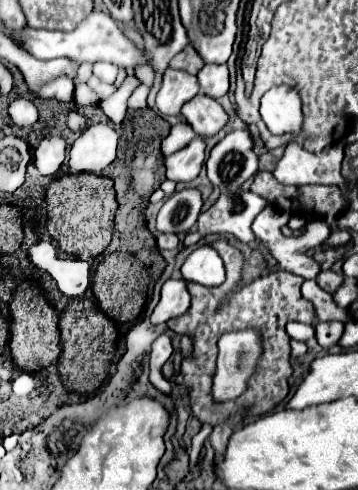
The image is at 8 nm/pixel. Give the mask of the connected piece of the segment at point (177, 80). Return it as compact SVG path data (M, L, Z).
M166 67L162 73L162 85L156 95L156 107L162 115L178 115L182 105L198 93L196 77L186 71Z

